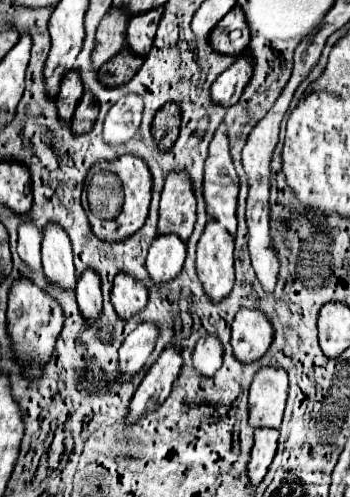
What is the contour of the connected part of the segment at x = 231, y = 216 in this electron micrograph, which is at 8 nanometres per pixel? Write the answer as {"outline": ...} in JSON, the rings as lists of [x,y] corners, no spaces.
{"outline":[[[223,123],[209,145],[209,157],[205,161],[205,203],[209,217],[225,221],[231,233],[237,231],[235,207],[239,195],[239,177],[229,153],[227,125]]]}

